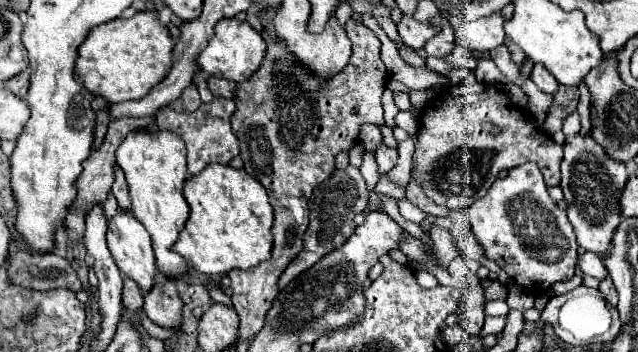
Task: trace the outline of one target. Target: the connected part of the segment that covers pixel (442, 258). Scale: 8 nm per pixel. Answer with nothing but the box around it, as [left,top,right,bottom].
[430,226,460,268]

